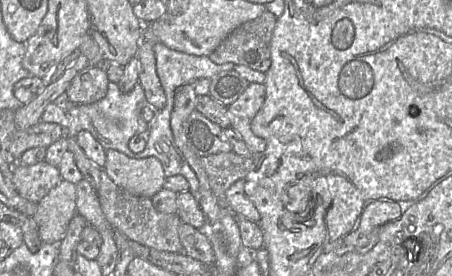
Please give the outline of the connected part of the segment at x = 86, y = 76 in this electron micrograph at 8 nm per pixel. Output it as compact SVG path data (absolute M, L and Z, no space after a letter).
M91 65L76 74L65 94L75 104L95 103L106 96L108 83L105 67Z

